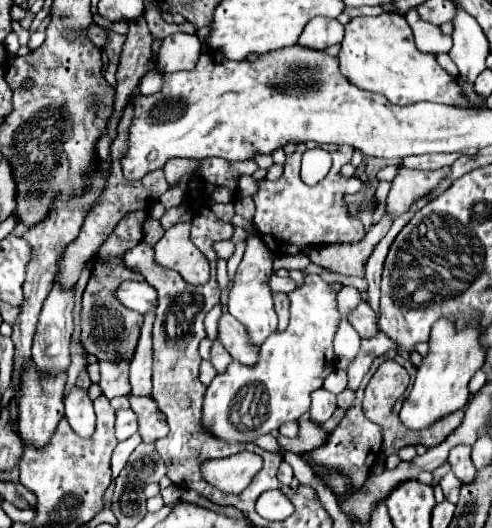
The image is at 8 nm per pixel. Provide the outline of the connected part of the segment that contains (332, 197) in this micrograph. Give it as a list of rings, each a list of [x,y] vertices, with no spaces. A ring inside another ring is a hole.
[[[301,143],[297,147],[297,151],[287,157],[287,163],[285,163],[285,171],[281,175],[281,179],[277,181],[259,181],[259,191],[255,193],[255,225],[257,225],[257,233],[259,237],[269,245],[273,247],[273,253],[285,253],[285,245],[295,245],[295,241],[330,241],[333,242],[350,242],[356,243],[359,239],[362,239],[366,230],[357,219],[357,217],[351,217],[349,211],[347,211],[347,203],[343,201],[343,197],[347,193],[353,193],[353,191],[359,191],[365,183],[359,181],[357,177],[343,177],[339,173],[339,169],[351,161],[351,155],[353,155],[353,149],[350,146],[332,146],[322,145],[318,143]],[[321,147],[330,152],[333,157],[333,167],[331,171],[327,173],[327,177],[309,187],[301,181],[301,175],[299,175],[299,169],[301,169],[301,155],[307,151],[307,149],[313,149]]]

